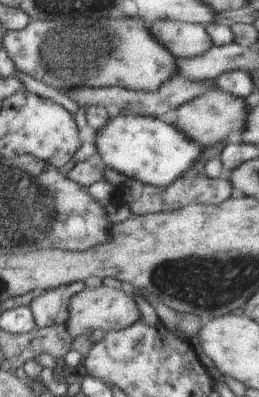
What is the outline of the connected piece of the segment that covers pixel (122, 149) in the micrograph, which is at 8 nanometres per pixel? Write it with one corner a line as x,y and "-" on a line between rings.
115,112
107,126
94,133
97,152
106,166
155,188
164,188
177,178
182,179
183,174
193,169
193,164
203,154
203,147
198,142
187,138
175,125
155,117

